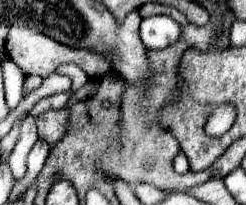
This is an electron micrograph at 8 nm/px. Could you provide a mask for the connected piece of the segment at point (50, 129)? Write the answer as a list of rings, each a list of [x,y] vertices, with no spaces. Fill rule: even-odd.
[[[67,109],[61,111],[45,111],[39,115],[40,128],[38,128],[39,138],[52,145],[63,137],[65,131],[65,121],[67,121]]]

